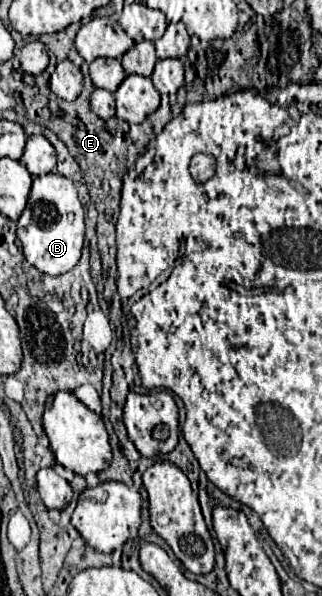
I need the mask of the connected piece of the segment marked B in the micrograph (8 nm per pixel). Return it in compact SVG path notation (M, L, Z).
M60 173L34 177L28 205L18 219L18 239L26 261L46 275L62 275L78 265L84 245L84 209L72 179Z

